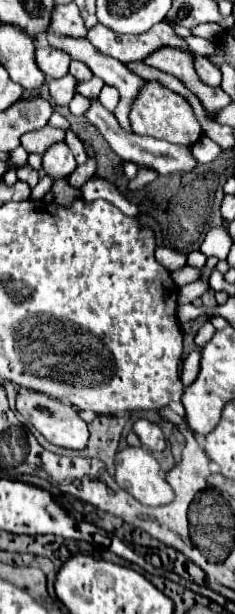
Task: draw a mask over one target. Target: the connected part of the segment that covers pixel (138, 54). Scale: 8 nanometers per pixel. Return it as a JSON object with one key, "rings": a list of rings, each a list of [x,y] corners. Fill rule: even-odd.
{"rings":[[[97,23],[88,31],[87,38],[101,53],[119,61],[143,61],[149,53],[163,45],[187,49],[183,39],[165,23],[159,23],[139,35],[123,35]]]}

